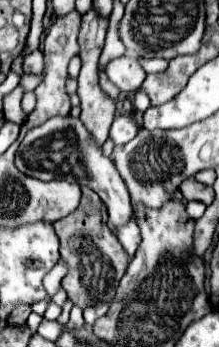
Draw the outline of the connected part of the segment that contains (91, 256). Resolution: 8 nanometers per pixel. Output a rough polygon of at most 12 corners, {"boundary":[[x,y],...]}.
{"boundary":[[89,187],[55,221],[63,289],[85,309],[113,301],[129,255]]}

